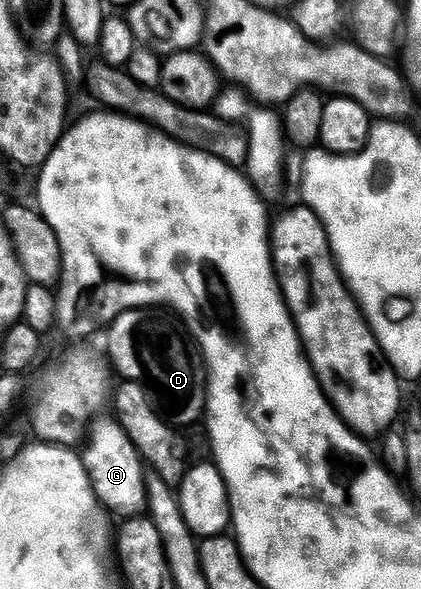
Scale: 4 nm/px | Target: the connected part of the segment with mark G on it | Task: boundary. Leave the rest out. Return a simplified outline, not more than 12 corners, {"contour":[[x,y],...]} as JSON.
{"contour":[[120,422],[82,453],[96,499],[124,519],[148,503],[146,465]]}

